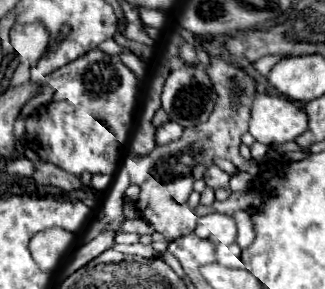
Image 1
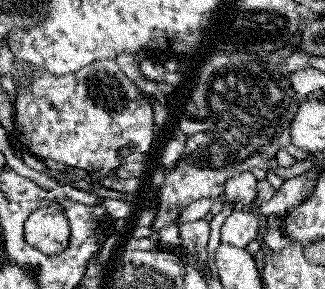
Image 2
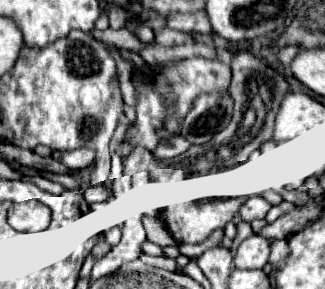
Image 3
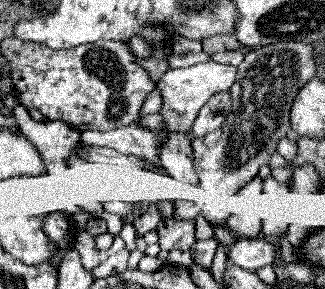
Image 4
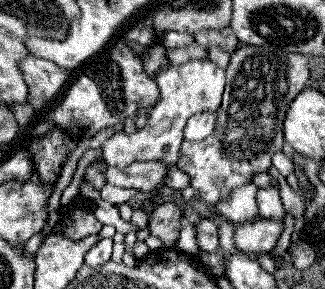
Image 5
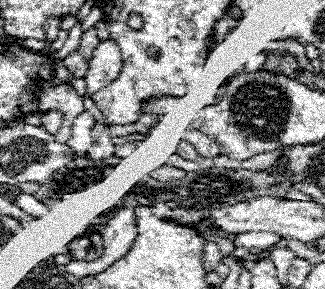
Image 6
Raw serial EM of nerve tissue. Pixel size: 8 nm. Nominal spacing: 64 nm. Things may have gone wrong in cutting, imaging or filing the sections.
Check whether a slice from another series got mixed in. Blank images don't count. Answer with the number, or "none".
6

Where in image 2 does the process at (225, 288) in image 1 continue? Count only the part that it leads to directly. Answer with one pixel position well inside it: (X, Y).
(239, 274)

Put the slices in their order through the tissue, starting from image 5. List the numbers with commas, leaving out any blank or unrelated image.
5, 4, 2, 3, 1

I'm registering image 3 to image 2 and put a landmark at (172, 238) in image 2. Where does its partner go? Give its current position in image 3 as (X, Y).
(196, 264)

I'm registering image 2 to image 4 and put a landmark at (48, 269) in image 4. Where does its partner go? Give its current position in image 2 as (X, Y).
(68, 261)

